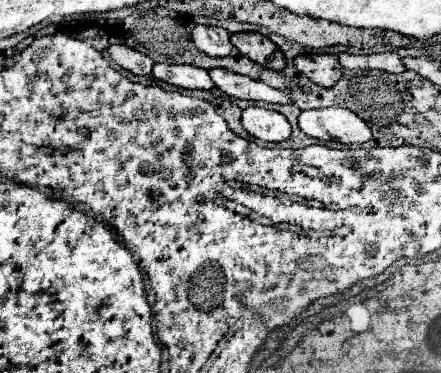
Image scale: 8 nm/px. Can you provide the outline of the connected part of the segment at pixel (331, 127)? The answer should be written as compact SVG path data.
M347 108L305 110L299 116L299 128L319 140L339 140L345 144L363 144L371 140L369 126Z

